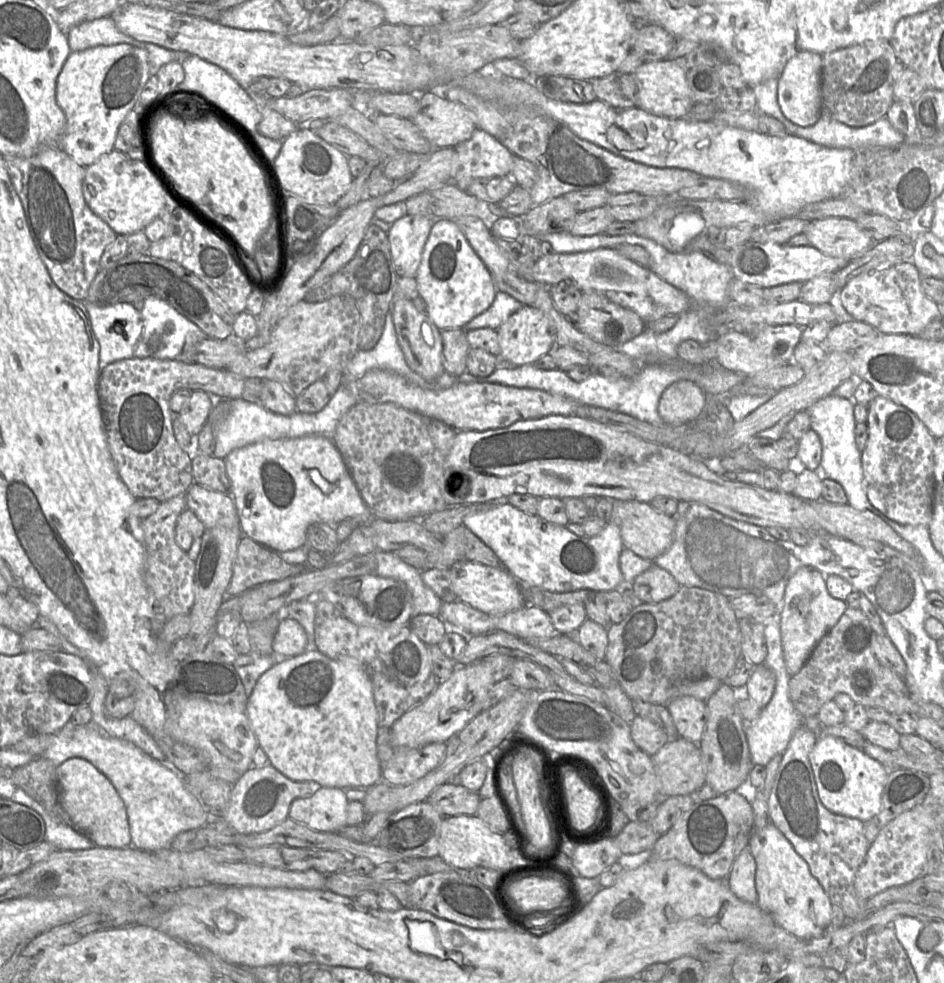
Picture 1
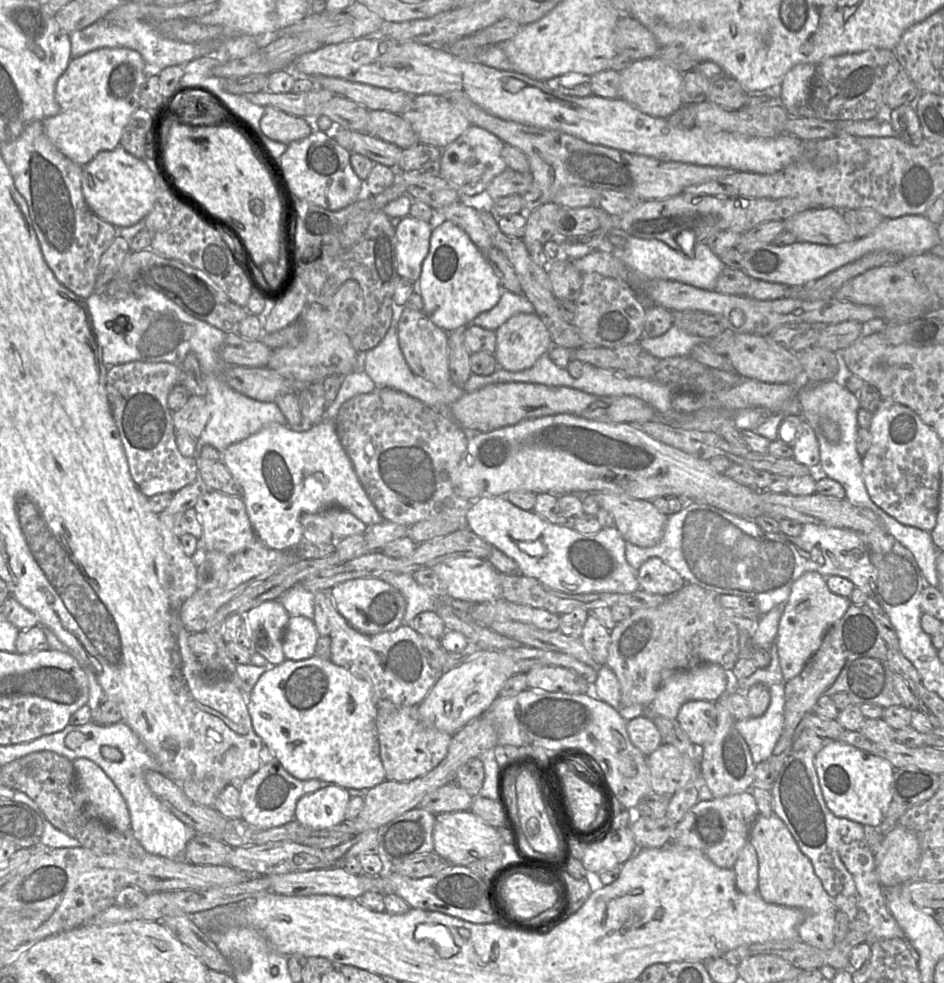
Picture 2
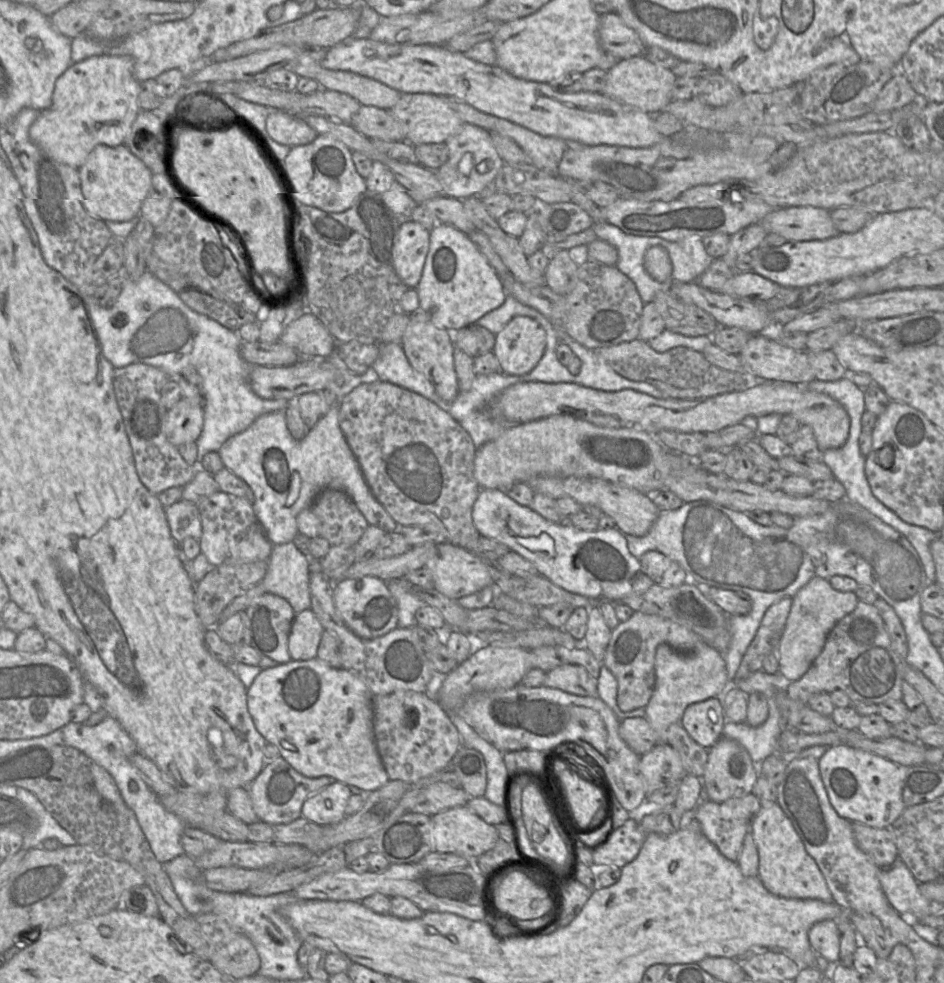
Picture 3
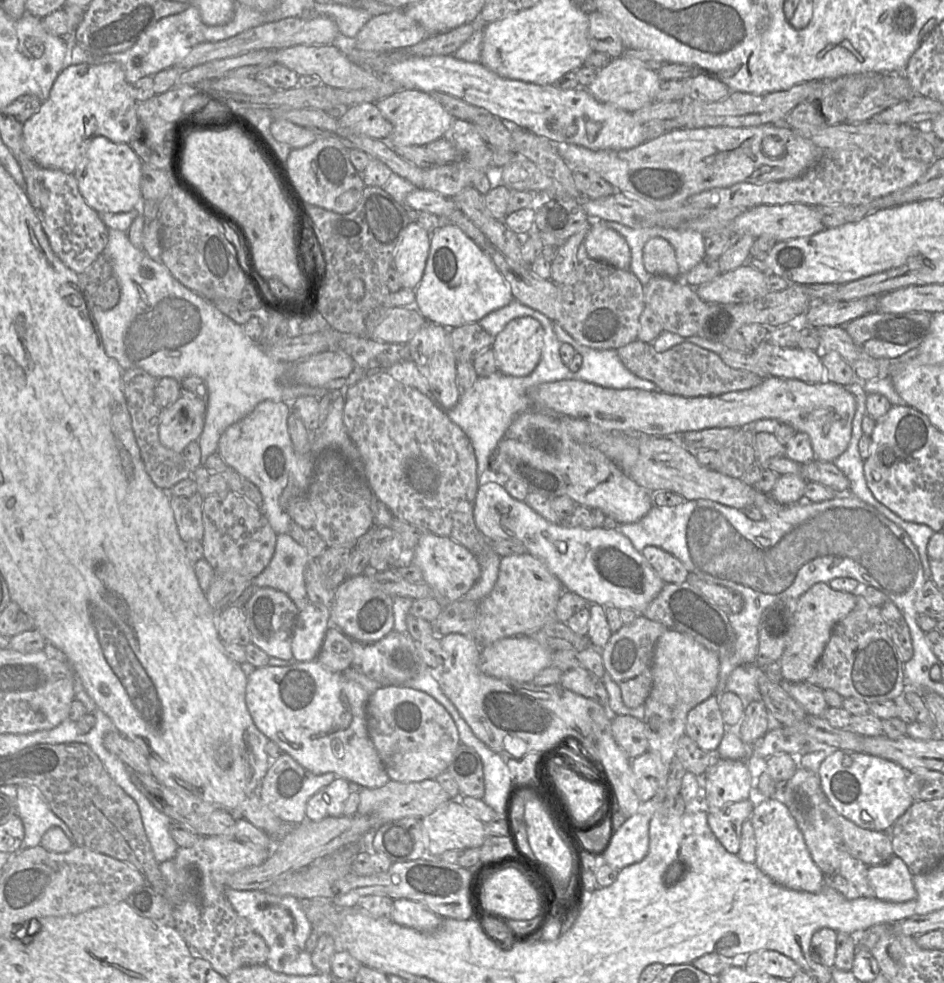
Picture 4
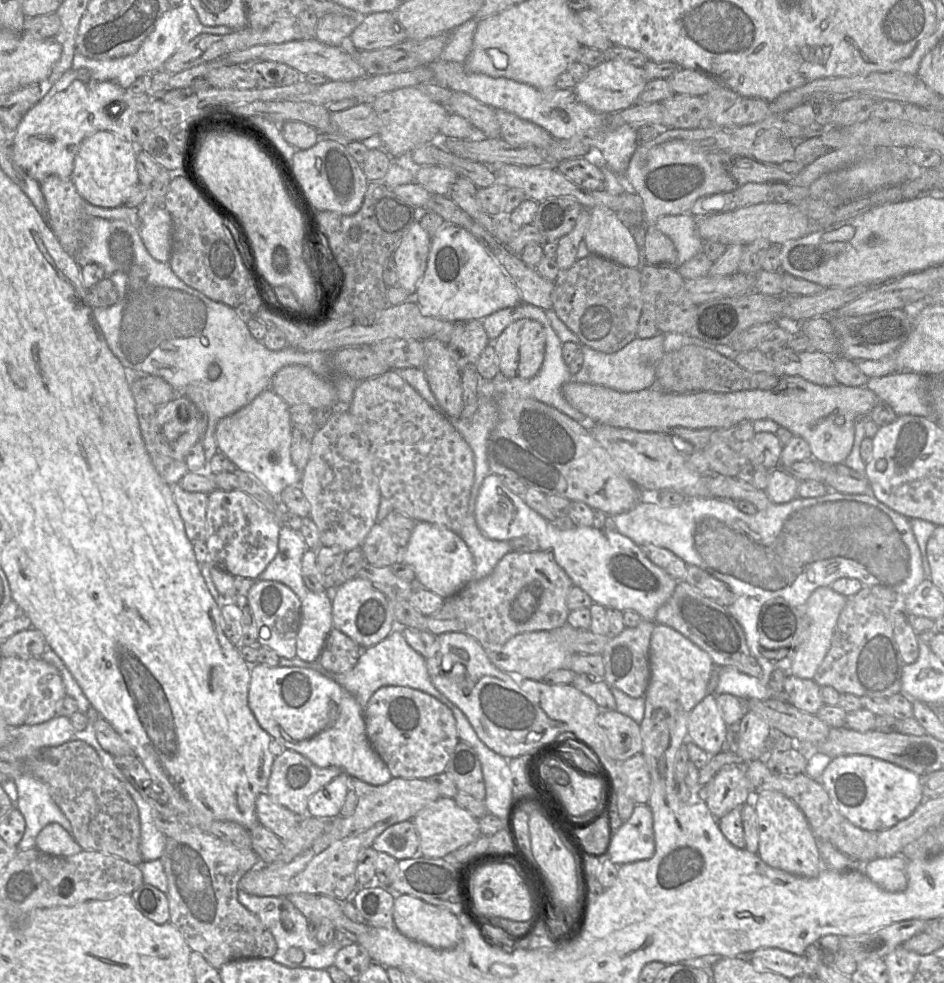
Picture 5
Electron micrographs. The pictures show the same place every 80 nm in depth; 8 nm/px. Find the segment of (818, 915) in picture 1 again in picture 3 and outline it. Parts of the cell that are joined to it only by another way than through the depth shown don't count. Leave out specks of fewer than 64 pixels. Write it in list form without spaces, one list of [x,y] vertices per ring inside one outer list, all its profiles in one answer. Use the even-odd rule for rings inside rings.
[[[778,803],[762,807],[751,823],[751,832],[759,855],[758,877],[764,887],[773,895],[787,899],[814,899],[832,903],[833,898],[827,883],[815,860],[807,853],[804,843],[791,820]],[[823,920],[815,923],[808,932],[811,947],[830,964],[840,963],[840,942],[837,923],[834,920]]]

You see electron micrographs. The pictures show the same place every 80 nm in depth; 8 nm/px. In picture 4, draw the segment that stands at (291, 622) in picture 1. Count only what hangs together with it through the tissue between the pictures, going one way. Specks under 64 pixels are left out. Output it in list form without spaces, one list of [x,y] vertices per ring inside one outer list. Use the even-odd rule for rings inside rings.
[[[309,602],[300,610],[293,633],[291,650],[297,662],[315,661],[330,625],[330,612]]]

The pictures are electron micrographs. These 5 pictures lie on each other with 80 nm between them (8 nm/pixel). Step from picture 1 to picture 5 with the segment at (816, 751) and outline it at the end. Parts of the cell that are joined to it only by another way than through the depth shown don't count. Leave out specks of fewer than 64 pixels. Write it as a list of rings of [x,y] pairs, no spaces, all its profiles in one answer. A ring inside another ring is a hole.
[[[867,755],[833,758],[819,782],[835,808],[853,825],[880,832],[908,818],[924,801],[921,776],[891,762]]]

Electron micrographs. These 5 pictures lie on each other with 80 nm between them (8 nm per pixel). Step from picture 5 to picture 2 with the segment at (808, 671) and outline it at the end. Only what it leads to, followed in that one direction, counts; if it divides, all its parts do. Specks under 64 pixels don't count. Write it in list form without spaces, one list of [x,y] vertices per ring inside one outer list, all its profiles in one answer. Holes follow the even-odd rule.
[[[805,572],[793,583],[789,598],[783,604],[776,637],[780,666],[787,682],[801,673],[819,649],[825,633],[845,614],[851,604],[849,597],[831,592],[826,578],[817,572]]]

